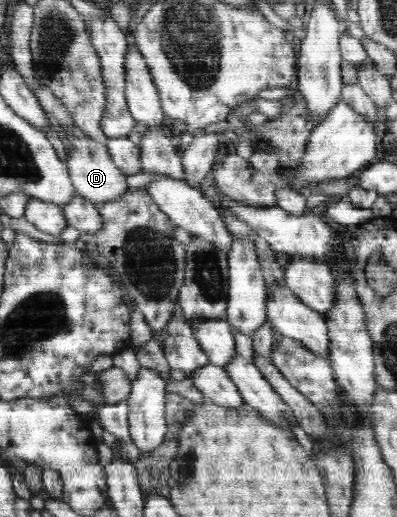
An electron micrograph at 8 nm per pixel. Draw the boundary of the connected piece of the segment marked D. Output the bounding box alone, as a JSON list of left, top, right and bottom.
[59,127,127,205]

